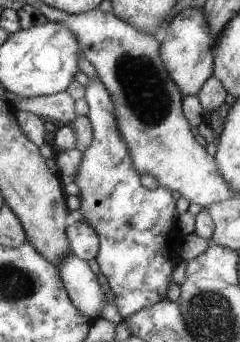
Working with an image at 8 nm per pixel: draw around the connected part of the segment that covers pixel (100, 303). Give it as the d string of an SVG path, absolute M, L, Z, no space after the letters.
M73 253L67 254L61 262L57 262L57 269L71 302L83 316L89 318L90 324L93 324L102 316L109 300L108 295L101 291L97 283L96 274L91 272L87 262Z

